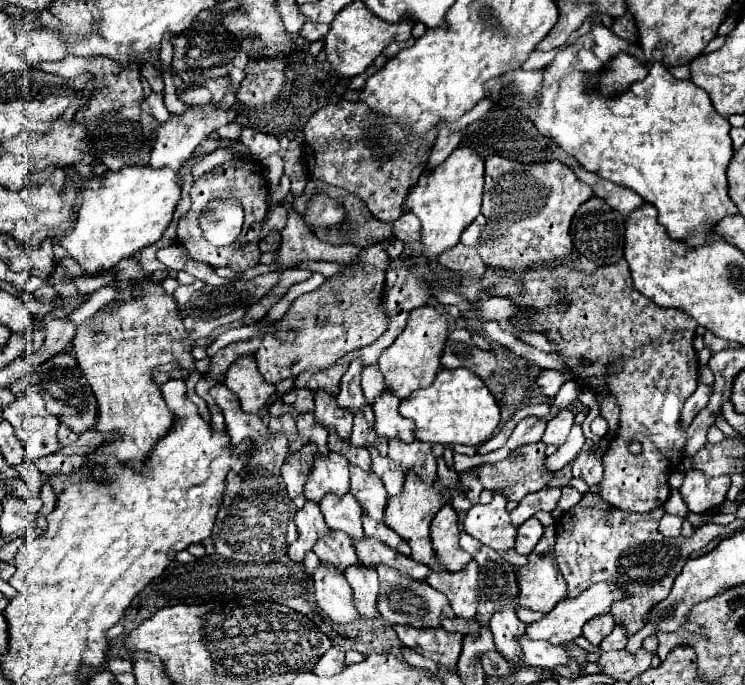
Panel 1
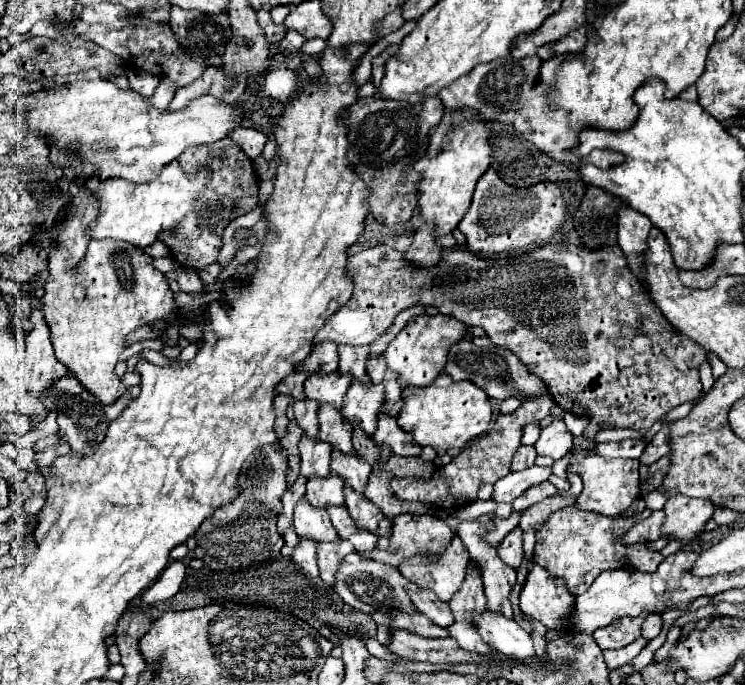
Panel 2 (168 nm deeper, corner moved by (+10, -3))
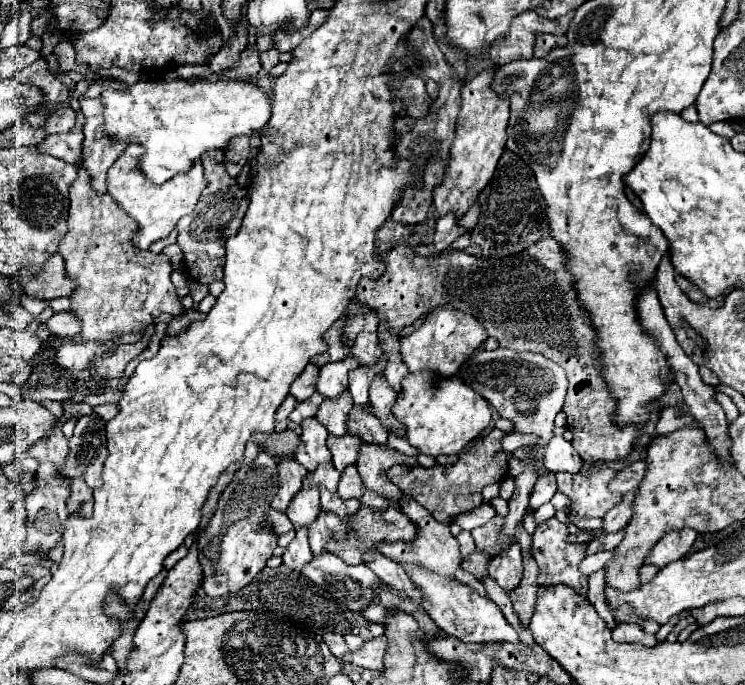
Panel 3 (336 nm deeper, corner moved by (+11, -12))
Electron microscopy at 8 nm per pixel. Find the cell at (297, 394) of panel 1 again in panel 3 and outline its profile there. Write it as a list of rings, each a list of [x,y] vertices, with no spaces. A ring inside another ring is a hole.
[[[308,364],[306,370],[292,382],[290,386],[290,394],[302,402],[302,400],[308,400],[312,394],[314,394],[314,382],[318,378],[318,366],[314,364]]]

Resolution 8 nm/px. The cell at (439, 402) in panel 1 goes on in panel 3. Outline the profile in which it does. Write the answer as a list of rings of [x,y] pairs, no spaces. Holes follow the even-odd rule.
[[[408,374],[402,380],[402,398],[392,408],[396,420],[406,428],[406,440],[428,456],[452,456],[462,452],[484,428],[488,428],[492,410],[488,402],[460,378],[438,378],[436,374]]]

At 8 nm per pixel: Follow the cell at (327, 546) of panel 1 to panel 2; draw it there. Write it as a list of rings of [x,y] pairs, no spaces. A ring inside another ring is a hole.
[[[303,499],[299,505],[295,505],[295,531],[299,537],[311,537],[317,543],[329,543],[337,541],[339,535],[335,533],[335,527],[329,521],[329,515],[325,509],[313,509],[313,505]]]

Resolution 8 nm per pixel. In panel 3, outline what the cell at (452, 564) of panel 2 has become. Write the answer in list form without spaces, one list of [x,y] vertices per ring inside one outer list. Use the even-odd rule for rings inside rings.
[[[402,498],[402,506],[400,506],[402,512],[406,512],[406,516],[418,524],[420,532],[418,532],[418,538],[410,544],[404,544],[404,542],[380,542],[378,544],[378,550],[398,562],[398,564],[418,564],[418,566],[424,566],[426,570],[430,572],[436,572],[436,574],[442,574],[444,578],[454,578],[456,576],[456,570],[460,568],[462,564],[462,554],[460,554],[460,544],[458,540],[450,534],[450,528],[448,526],[442,526],[440,522],[434,522],[434,518],[430,516],[430,512],[426,508],[422,508],[418,502],[414,502],[412,498]]]

